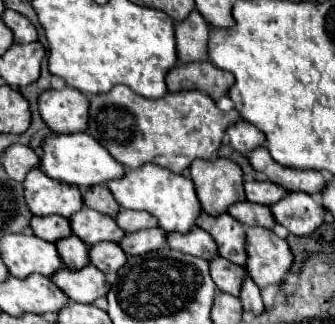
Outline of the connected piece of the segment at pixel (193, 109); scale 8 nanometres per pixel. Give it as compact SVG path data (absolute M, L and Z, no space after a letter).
M116 85L112 93L96 93L96 97L90 97L90 119L86 133L92 135L108 153L122 163L126 169L138 169L144 163L154 163L160 167L170 169L172 173L186 173L190 163L194 159L210 159L212 153L220 147L224 131L240 119L238 111L220 111L214 101L200 91L188 91L188 93L168 93L160 97L160 101L152 101L146 97L140 97L138 93L132 93L126 85Z

